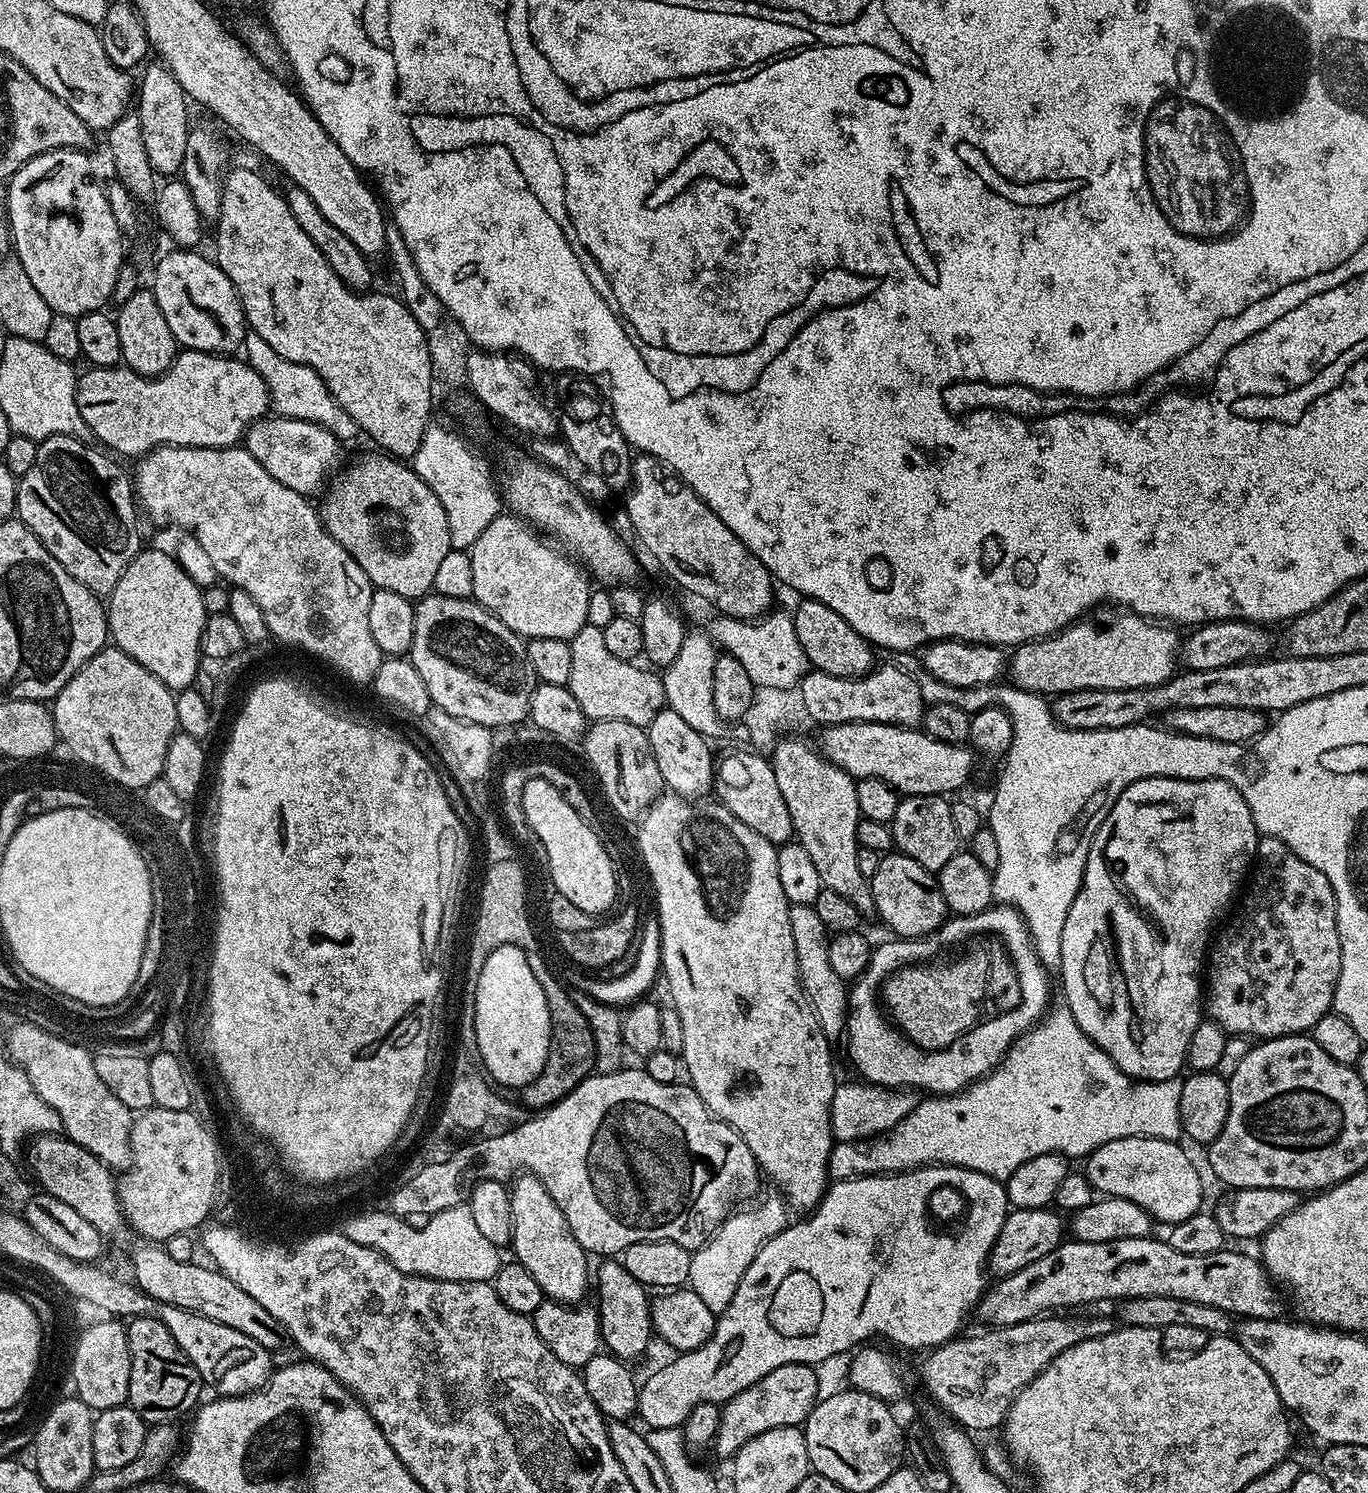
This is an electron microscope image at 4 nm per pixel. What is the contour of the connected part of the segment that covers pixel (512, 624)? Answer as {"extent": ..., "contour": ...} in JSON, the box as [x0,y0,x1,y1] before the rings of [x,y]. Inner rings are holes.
{"extent":[470,515,589,641],"contour":[[[519,515],[495,516],[470,549],[474,566],[472,596],[521,638],[570,641],[588,624],[589,577],[559,547],[551,548],[539,538]]]}

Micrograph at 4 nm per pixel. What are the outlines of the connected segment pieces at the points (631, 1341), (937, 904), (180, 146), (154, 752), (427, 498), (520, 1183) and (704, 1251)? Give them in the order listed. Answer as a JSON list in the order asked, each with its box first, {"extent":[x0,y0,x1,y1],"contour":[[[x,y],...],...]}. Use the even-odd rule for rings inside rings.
[{"extent":[594,1258,654,1362],"contour":[[[604,1258],[594,1268],[594,1296],[600,1299],[598,1311],[600,1314],[600,1338],[603,1347],[611,1355],[625,1362],[633,1362],[648,1348],[648,1343],[654,1340],[652,1328],[650,1292],[644,1287],[630,1270],[619,1259]]]},{"extent":[870,854,950,937],"contour":[[[899,854],[881,855],[877,873],[870,883],[876,903],[876,916],[884,919],[885,926],[893,928],[897,937],[929,936],[949,919],[950,913],[942,898],[939,879],[918,866],[914,858]]]},{"extent":[138,63,190,178],"contour":[[[149,63],[144,72],[144,81],[138,84],[138,111],[142,122],[142,142],[146,146],[146,158],[150,158],[152,171],[164,178],[172,178],[183,169],[186,158],[186,138],[190,121],[188,108],[190,101],[184,95],[182,86],[178,86],[178,78],[174,78],[171,70],[163,63]]]},{"extent":[50,646,176,784],"contour":[[[106,646],[79,668],[62,686],[62,690],[50,704],[55,721],[59,721],[60,734],[71,745],[74,756],[84,763],[99,765],[103,773],[111,772],[112,778],[127,784],[143,784],[161,779],[166,750],[170,746],[176,727],[176,698],[173,689],[165,686],[146,666],[135,662],[120,648]]]},{"extent":[318,450,450,602],"contour":[[[376,450],[371,451],[372,452],[366,453],[365,456],[358,457],[345,472],[343,472],[343,470],[337,471],[335,475],[331,477],[330,483],[322,492],[324,501],[319,501],[318,504],[320,521],[326,526],[328,533],[352,555],[354,562],[358,562],[358,566],[366,574],[366,578],[371,582],[373,589],[379,590],[385,588],[391,592],[402,594],[407,600],[416,602],[432,592],[434,573],[438,570],[442,558],[446,558],[446,554],[450,550],[450,530],[446,522],[446,510],[442,510],[442,502],[438,502],[438,494],[434,494],[434,490],[430,490],[430,486],[426,486],[426,482],[422,482],[422,478],[418,478],[416,471],[405,463],[403,459],[391,454],[381,454]]]},{"extent":[510,1174,590,1305],"contour":[[[520,1174],[511,1181],[510,1195],[512,1198],[512,1242],[511,1251],[516,1251],[515,1263],[526,1266],[530,1274],[538,1281],[538,1286],[542,1286],[545,1297],[550,1300],[557,1300],[559,1304],[579,1305],[584,1295],[590,1292],[590,1264],[588,1268],[589,1253],[584,1251],[583,1246],[574,1238],[570,1230],[570,1222],[566,1222],[566,1214],[558,1210],[558,1202],[550,1198],[546,1186],[531,1174]]]},{"extent":[688,1203,786,1314],"contour":[[[783,1203],[780,1204],[764,1204],[749,1212],[733,1211],[722,1222],[720,1229],[701,1248],[692,1252],[688,1284],[715,1314],[724,1312],[726,1306],[730,1306],[738,1290],[738,1282],[742,1282],[742,1274],[746,1274],[750,1262],[754,1262],[764,1243],[786,1227],[786,1208]]]}]

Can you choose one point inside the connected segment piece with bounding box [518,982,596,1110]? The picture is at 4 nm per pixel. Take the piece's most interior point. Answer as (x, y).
(571, 1058)

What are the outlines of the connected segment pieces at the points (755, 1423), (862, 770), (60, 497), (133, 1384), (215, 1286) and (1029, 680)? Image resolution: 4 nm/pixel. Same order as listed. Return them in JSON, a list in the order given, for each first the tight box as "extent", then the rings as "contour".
[{"extent":[714,1364,821,1458],"contour":[[[811,1364],[778,1366],[778,1370],[770,1370],[766,1378],[754,1382],[754,1386],[739,1392],[735,1398],[729,1400],[723,1405],[720,1413],[720,1428],[714,1439],[717,1454],[728,1456],[727,1458],[735,1457],[736,1451],[745,1442],[758,1434],[766,1434],[766,1430],[803,1425],[821,1395],[820,1380],[816,1377],[816,1372],[817,1369]]]},{"extent":[822,724,972,796],"contour":[[[830,724],[823,729],[822,751],[829,762],[837,764],[843,772],[849,772],[857,781],[866,778],[885,780],[888,785],[904,796],[944,796],[956,792],[972,776],[971,747],[964,744],[947,744],[935,740],[923,730],[898,724]]]},{"extent":[15,435,142,594],"contour":[[[65,435],[39,441],[40,449],[38,458],[34,458],[34,466],[30,466],[30,470],[19,477],[16,485],[15,515],[75,580],[92,592],[110,594],[118,578],[122,578],[128,563],[142,548],[140,532],[136,529],[138,501],[129,473],[127,476],[115,464],[117,461],[111,455],[105,454],[99,447],[91,448],[90,445],[91,443]]]},{"extent":[126,1316,206,1426],"contour":[[[137,1316],[126,1324],[130,1346],[130,1390],[127,1407],[135,1410],[149,1426],[179,1421],[183,1412],[191,1413],[201,1403],[200,1391],[206,1385],[198,1370],[174,1342],[170,1330],[155,1316]]]},{"extent":[132,1242,290,1354],"contour":[[[140,1242],[132,1252],[132,1272],[136,1275],[136,1287],[161,1304],[173,1304],[185,1308],[187,1312],[214,1318],[214,1322],[222,1322],[234,1330],[242,1330],[246,1338],[254,1338],[254,1342],[273,1354],[279,1353],[279,1348],[289,1347],[290,1337],[286,1326],[278,1322],[278,1318],[274,1318],[274,1314],[270,1314],[262,1302],[254,1302],[246,1290],[230,1282],[230,1278],[226,1278],[215,1267],[195,1262],[174,1262],[167,1247],[156,1242]]]},{"extent":[1010,606,1182,698],"contour":[[[1120,606],[1097,607],[1094,616],[1100,619],[1097,624],[1084,618],[1054,636],[1019,645],[1013,651],[1016,653],[1010,656],[1011,683],[1027,692],[1039,692],[1052,698],[1062,692],[1091,688],[1153,688],[1169,680],[1177,671],[1182,640],[1179,635],[1176,637],[1175,627],[1165,626]]]}]

